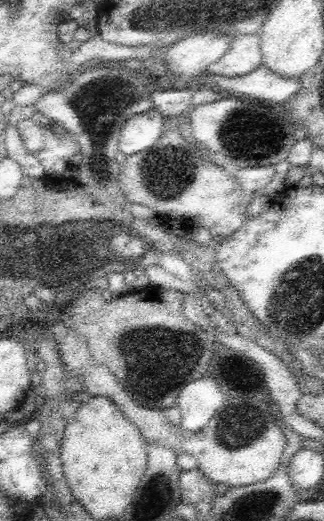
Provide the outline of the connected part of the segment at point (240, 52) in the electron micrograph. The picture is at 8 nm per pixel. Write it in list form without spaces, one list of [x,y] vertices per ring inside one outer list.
[[[259,33],[236,35],[219,61],[206,69],[206,76],[237,77],[262,65]]]

